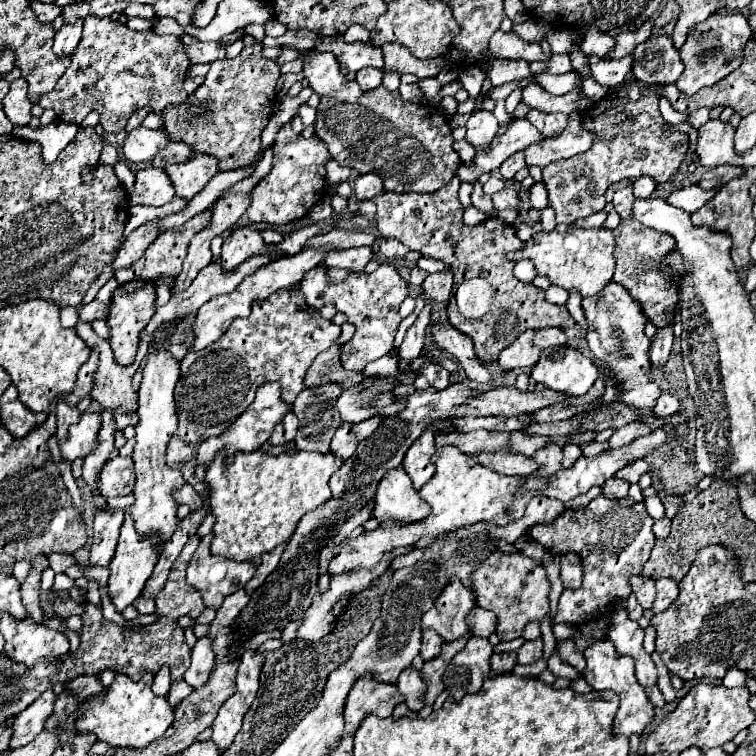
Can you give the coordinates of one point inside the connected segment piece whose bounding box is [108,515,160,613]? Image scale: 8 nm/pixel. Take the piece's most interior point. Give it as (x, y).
(132, 564)

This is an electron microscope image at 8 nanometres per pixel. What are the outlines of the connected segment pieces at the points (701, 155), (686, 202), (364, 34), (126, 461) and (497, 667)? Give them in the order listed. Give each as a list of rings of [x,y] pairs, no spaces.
[[[710,119],[706,125],[698,129],[696,139],[696,155],[700,159],[700,165],[716,167],[716,165],[738,165],[742,161],[740,155],[734,153],[734,127],[728,123],[722,123],[720,119]]]
[[[690,185],[690,187],[682,187],[682,189],[672,191],[666,197],[666,201],[672,203],[674,207],[680,207],[686,213],[694,213],[704,203],[708,203],[712,197],[714,197],[714,191],[706,191],[706,189],[700,189],[698,185]]]
[[[350,25],[350,29],[344,33],[344,39],[346,39],[348,43],[354,43],[354,41],[368,43],[368,41],[370,41],[370,31],[364,29],[362,25]]]
[[[114,457],[106,461],[106,465],[100,471],[100,493],[106,499],[132,493],[136,481],[132,465],[132,457]]]
[[[504,651],[504,653],[494,653],[490,659],[490,667],[494,673],[508,673],[516,665],[516,653]]]

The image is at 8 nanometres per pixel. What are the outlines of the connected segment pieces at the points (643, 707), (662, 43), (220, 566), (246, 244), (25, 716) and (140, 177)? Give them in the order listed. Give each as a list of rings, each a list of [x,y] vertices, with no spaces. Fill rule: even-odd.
[[[608,639],[594,641],[588,649],[584,649],[584,659],[586,659],[586,671],[582,673],[582,677],[586,679],[586,683],[592,685],[596,691],[604,691],[604,689],[614,691],[620,697],[620,709],[614,721],[616,733],[626,735],[626,737],[630,737],[632,733],[640,735],[654,717],[654,705],[634,675],[634,659],[618,655],[612,641]]]
[[[650,37],[634,49],[634,77],[642,83],[676,83],[682,69],[682,59],[670,37]]]
[[[212,535],[202,537],[198,553],[188,563],[188,583],[202,593],[204,605],[218,609],[226,595],[242,589],[254,575],[256,567],[248,561],[238,563],[210,551]]]
[[[236,227],[226,239],[224,239],[224,253],[220,257],[224,271],[234,271],[240,267],[246,259],[254,255],[268,255],[276,257],[276,245],[264,243],[258,229],[250,227]]]
[[[48,689],[30,707],[26,707],[22,713],[16,715],[16,719],[12,723],[14,733],[12,733],[10,749],[24,747],[44,729],[48,717],[54,711],[54,701],[56,701],[56,693],[52,689]]]
[[[146,167],[136,173],[136,183],[130,191],[132,205],[166,205],[174,197],[172,183],[166,173],[156,167]]]

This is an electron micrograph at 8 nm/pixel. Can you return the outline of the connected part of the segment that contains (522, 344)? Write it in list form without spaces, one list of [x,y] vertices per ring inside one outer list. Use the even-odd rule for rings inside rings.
[[[534,329],[524,331],[510,347],[506,347],[500,353],[498,363],[500,363],[500,367],[504,371],[516,369],[516,367],[532,367],[532,365],[536,365],[536,361],[540,359],[540,349],[532,341],[534,335],[536,335]]]

